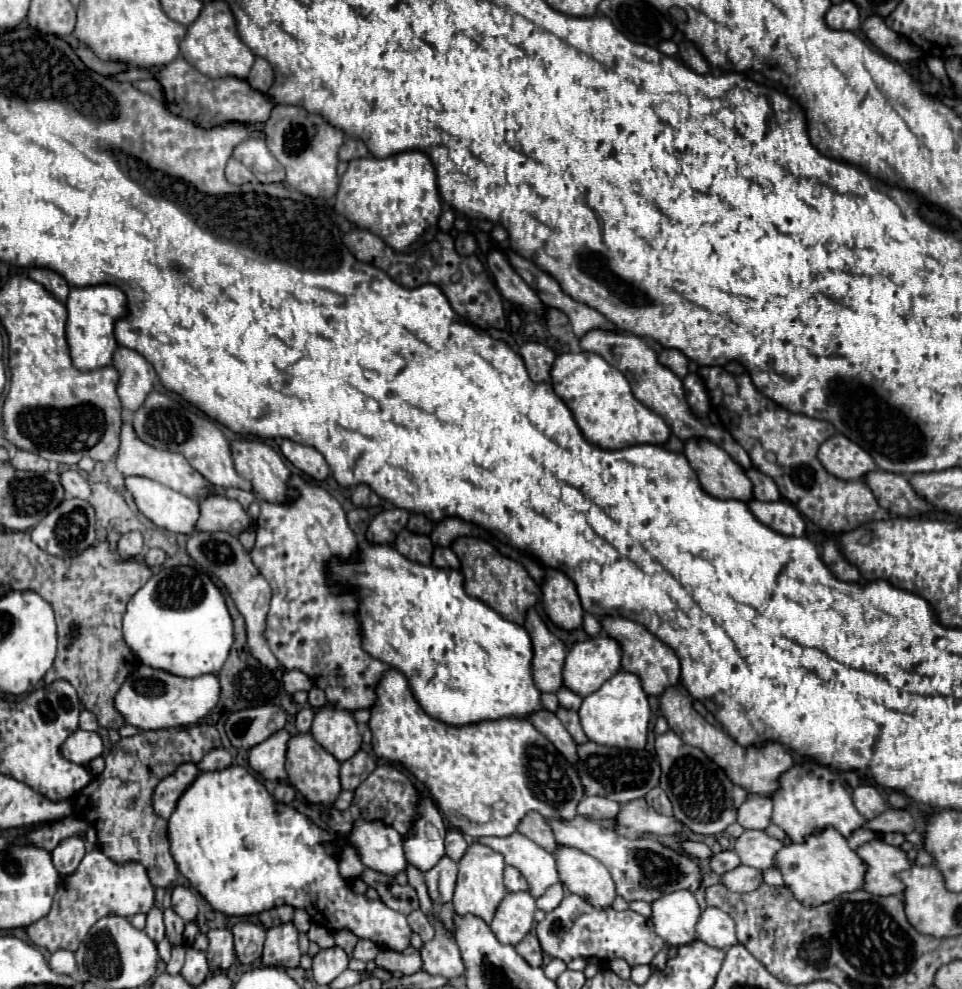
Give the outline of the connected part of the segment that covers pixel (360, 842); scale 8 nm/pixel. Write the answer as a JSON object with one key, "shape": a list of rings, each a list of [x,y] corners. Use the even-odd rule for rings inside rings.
{"shape":[[[356,820],[346,842],[358,848],[362,862],[368,868],[386,876],[396,876],[408,866],[402,836],[394,828],[382,824],[382,820]]]}

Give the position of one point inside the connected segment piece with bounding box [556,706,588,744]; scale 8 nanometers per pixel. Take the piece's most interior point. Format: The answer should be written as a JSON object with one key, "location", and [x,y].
{"location":[569,718]}

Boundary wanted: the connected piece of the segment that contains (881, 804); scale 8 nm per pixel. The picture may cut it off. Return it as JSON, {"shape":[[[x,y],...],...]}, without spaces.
{"shape":[[[858,786],[852,790],[852,802],[856,806],[856,810],[866,818],[872,820],[876,816],[880,816],[886,810],[886,802],[880,796],[880,792],[874,786]]]}

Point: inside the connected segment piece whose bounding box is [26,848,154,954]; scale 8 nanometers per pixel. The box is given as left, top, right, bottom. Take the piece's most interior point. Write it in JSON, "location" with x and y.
{"location":[99,887]}

